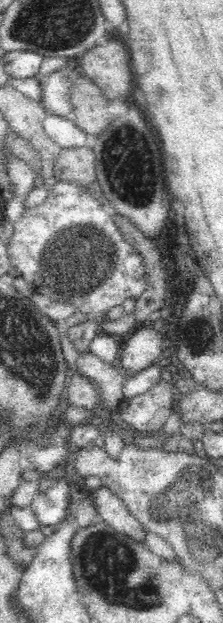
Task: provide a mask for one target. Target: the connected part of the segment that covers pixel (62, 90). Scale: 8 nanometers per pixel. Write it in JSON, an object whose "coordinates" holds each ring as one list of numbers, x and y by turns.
{"coordinates":[[54,71,43,77,39,84,42,88,41,91,41,106,49,114,57,114,69,120,75,119,72,112,72,105,68,103,68,87,70,83,62,77,62,73]]}

